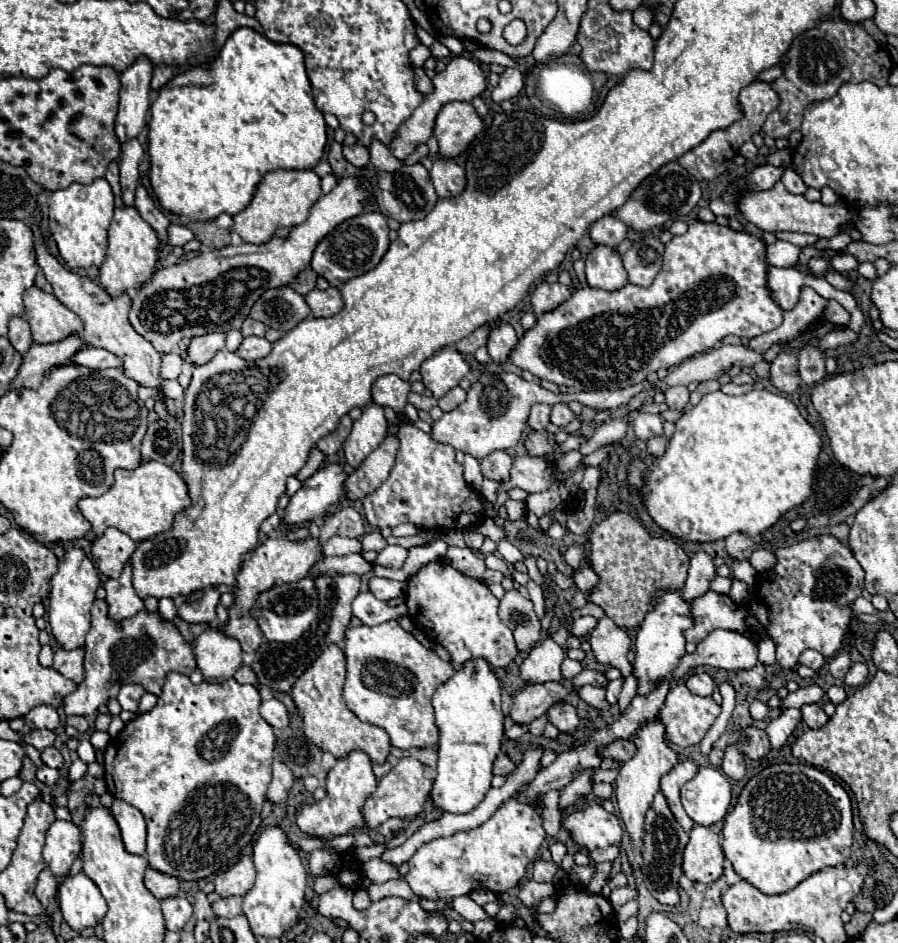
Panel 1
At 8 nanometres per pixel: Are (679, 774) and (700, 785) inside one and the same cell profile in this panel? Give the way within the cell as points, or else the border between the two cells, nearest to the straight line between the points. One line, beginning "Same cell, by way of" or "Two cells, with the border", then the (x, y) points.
Two cells, with the border (696, 823), (685, 812), (685, 808), (683, 808), (683, 803), (680, 799), (680, 789), (683, 784), (686, 784), (697, 775), (701, 763)

